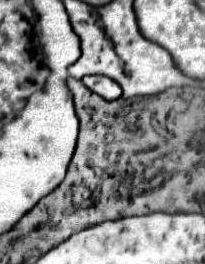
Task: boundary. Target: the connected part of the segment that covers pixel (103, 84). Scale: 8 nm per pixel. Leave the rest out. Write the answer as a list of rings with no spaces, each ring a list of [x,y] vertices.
[[[85,76],[83,84],[105,100],[117,100],[121,96],[121,86],[107,76]]]

